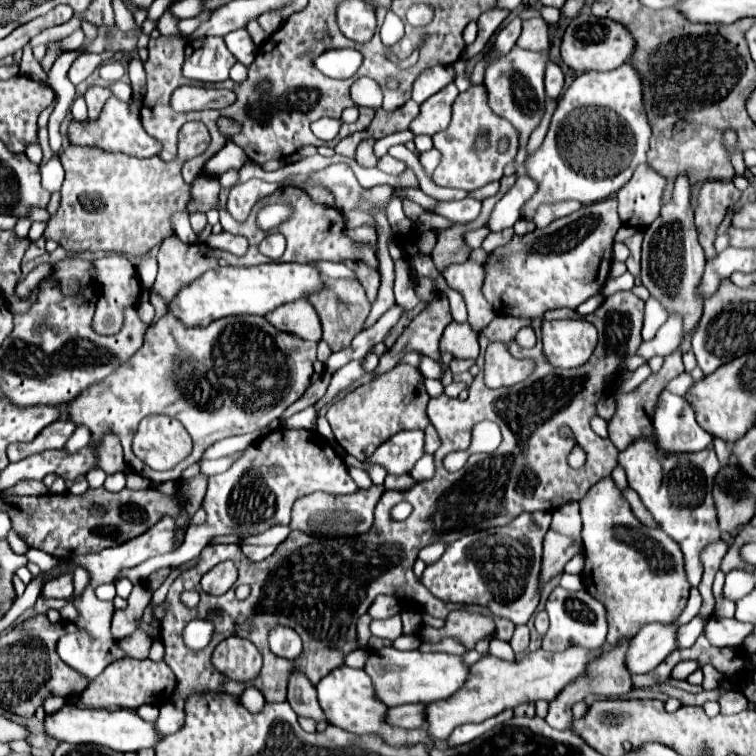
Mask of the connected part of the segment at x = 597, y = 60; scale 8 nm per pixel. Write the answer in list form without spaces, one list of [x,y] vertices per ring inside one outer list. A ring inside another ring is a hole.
[[[586,9],[576,19],[570,21],[570,25],[562,37],[562,59],[576,73],[584,73],[584,71],[592,71],[592,69],[594,71],[612,71],[630,59],[630,55],[634,53],[634,45],[636,45],[636,41],[624,25],[620,25],[612,19],[594,17]]]

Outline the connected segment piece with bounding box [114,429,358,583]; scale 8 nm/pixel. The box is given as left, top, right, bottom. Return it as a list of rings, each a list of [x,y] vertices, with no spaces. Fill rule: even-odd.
[[[276,429],[244,449],[230,469],[224,473],[208,477],[208,491],[202,501],[208,517],[204,525],[188,527],[184,543],[176,553],[166,553],[152,557],[132,569],[124,569],[116,575],[114,583],[120,579],[130,579],[132,583],[144,583],[150,573],[162,567],[176,567],[192,557],[196,557],[214,537],[218,535],[258,535],[274,525],[288,525],[292,519],[292,505],[314,491],[324,491],[332,495],[354,493],[358,485],[348,475],[342,457],[330,447],[330,443],[316,431],[306,429]]]

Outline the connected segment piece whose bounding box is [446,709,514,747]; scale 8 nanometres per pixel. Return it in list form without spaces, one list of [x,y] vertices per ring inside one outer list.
[[[504,709],[502,713],[498,713],[496,717],[490,717],[488,721],[484,721],[484,723],[470,723],[470,725],[460,725],[458,729],[454,729],[452,731],[452,735],[448,737],[448,741],[446,741],[446,745],[448,747],[458,747],[458,745],[466,745],[466,743],[470,743],[470,741],[474,741],[476,737],[480,737],[480,735],[484,735],[486,731],[490,731],[492,727],[496,727],[496,725],[500,725],[500,723],[504,723],[504,721],[508,721],[508,719],[512,719],[512,709]]]

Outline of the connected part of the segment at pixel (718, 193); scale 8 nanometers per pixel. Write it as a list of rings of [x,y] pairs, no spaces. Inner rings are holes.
[[[706,181],[696,211],[696,225],[700,233],[700,245],[704,247],[706,259],[716,257],[714,251],[714,231],[720,225],[726,211],[740,199],[740,191],[734,187],[732,181]]]

